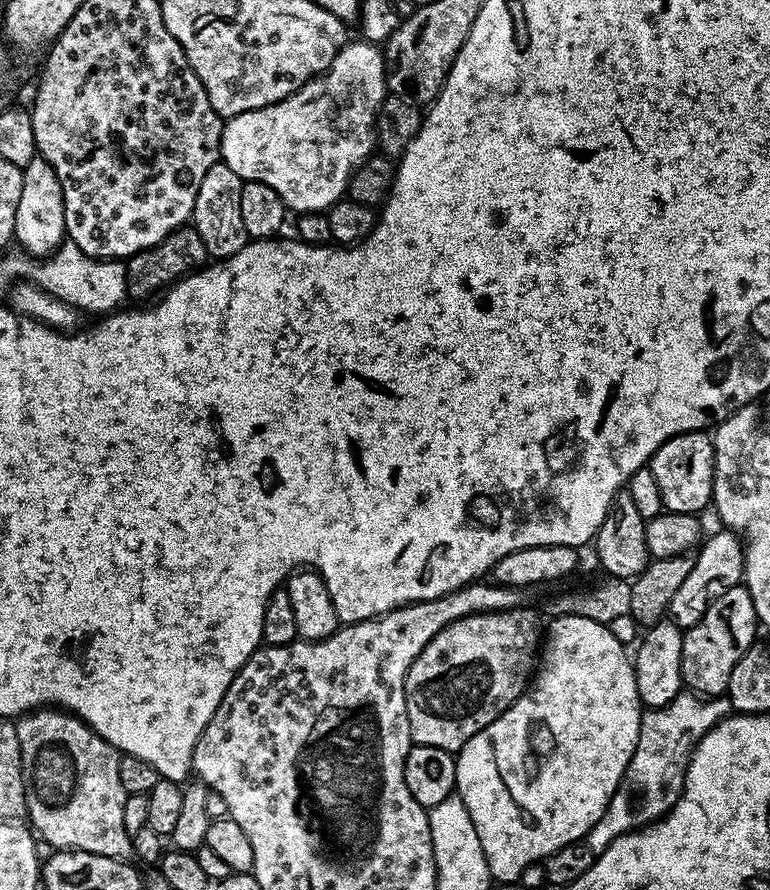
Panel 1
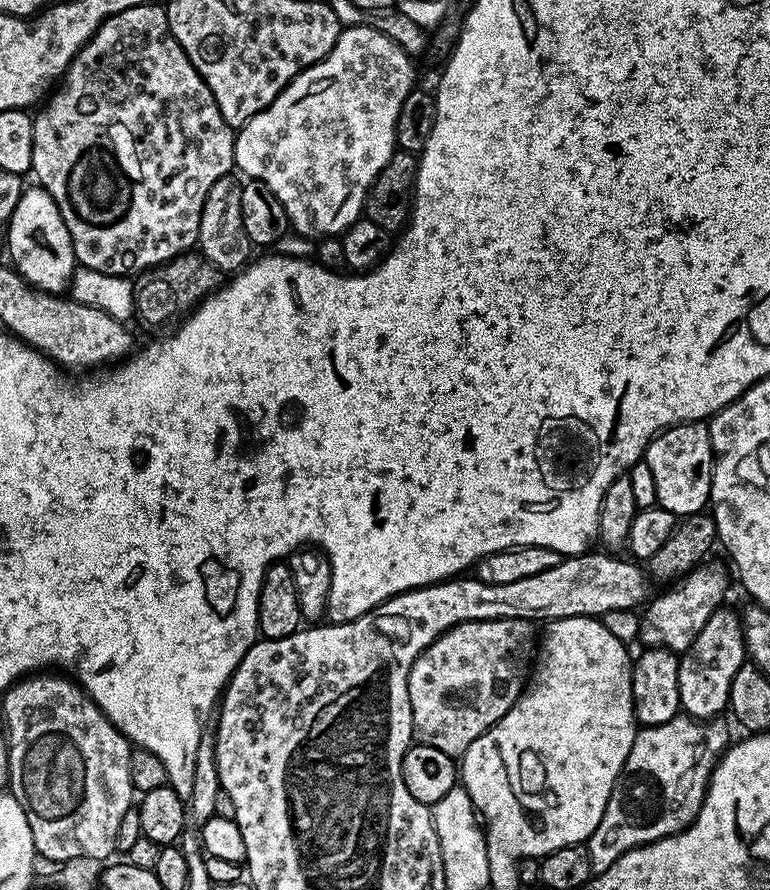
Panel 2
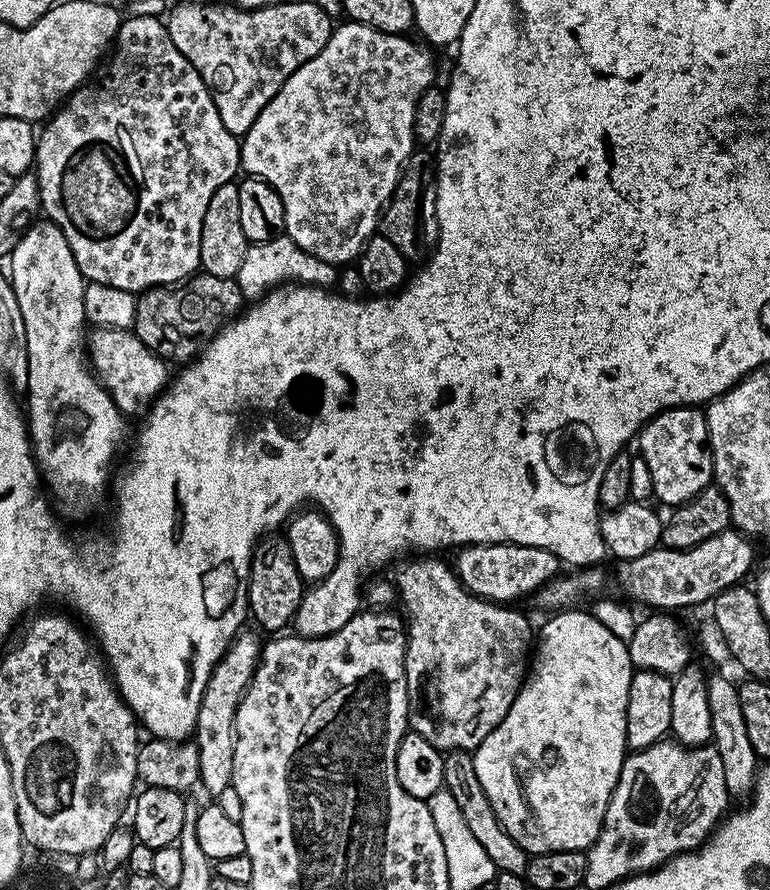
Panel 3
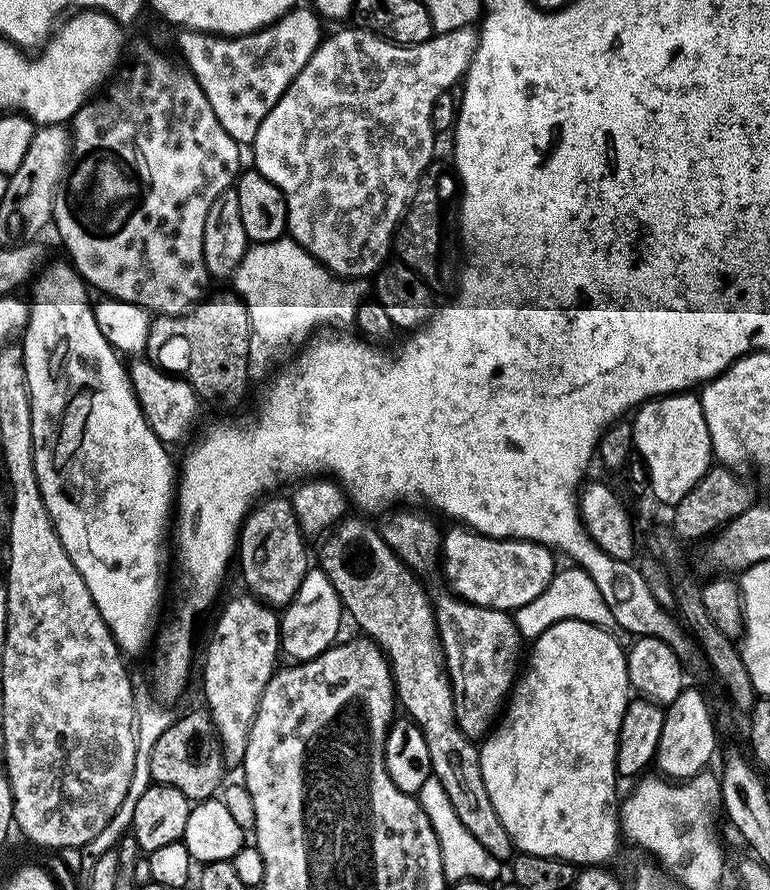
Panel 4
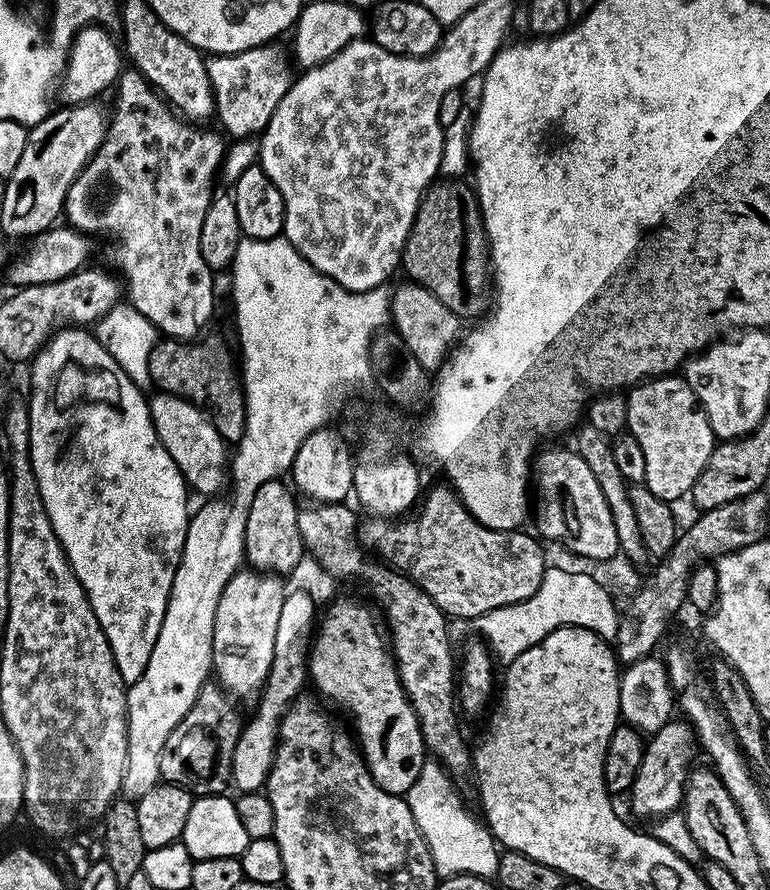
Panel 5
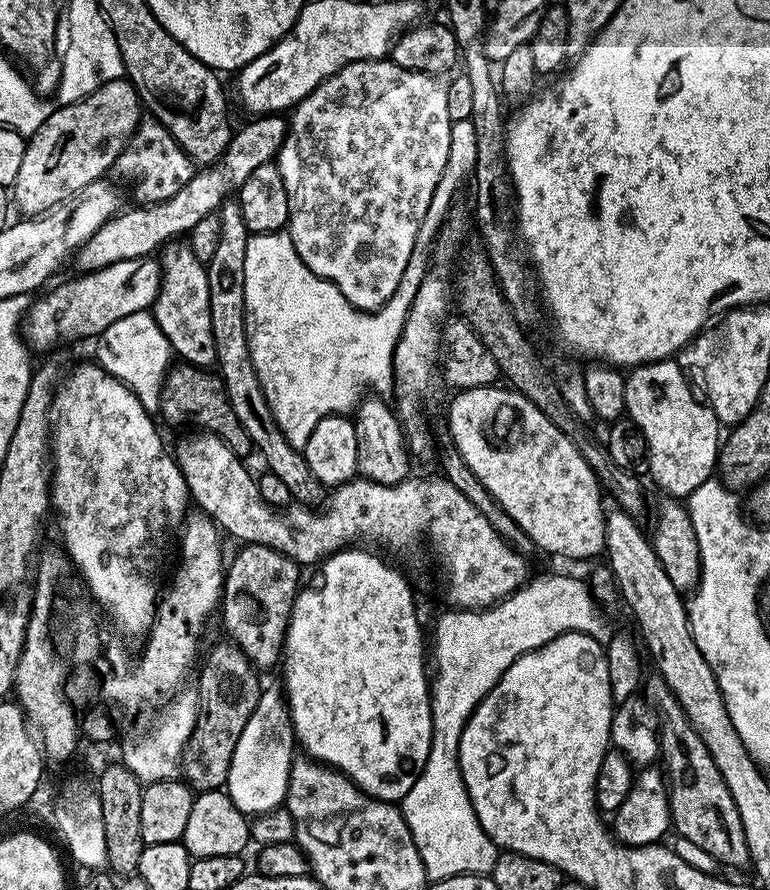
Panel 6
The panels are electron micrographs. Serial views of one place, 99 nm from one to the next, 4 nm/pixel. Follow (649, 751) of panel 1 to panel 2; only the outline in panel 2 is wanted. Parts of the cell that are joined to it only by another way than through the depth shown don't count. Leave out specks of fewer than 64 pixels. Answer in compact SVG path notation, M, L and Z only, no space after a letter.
M681 714L670 718L670 722L637 731L610 802L606 802L606 814L602 814L602 822L586 842L593 873L610 870L631 848L653 844L692 825L704 801L712 769L730 740L728 724L720 719L724 718L705 722Z

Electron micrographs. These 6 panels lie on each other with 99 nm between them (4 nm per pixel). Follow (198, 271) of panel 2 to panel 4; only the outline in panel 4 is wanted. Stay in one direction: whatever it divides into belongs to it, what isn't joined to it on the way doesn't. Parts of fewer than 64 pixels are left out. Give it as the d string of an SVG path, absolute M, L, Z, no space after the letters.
M220 292L217 296L209 295L183 316L157 315L148 325L146 349L147 359L151 360L157 368L187 380L201 401L209 400L220 408L236 408L243 402L244 395L248 392L248 352L250 356L253 351L252 323L248 307L239 295L229 292Z

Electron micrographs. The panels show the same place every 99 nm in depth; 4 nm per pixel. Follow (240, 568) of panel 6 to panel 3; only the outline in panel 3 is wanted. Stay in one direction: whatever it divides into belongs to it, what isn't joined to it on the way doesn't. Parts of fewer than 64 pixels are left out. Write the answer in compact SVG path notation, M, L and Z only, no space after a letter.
M241 631L226 650L226 654L213 666L210 682L206 682L206 690L202 694L202 706L198 706L194 743L198 750L200 784L212 798L216 798L222 794L222 790L232 786L232 759L236 737L234 714L238 710L238 702L244 697L248 683L252 681L252 672L256 669L256 662L260 659L262 640L248 631Z

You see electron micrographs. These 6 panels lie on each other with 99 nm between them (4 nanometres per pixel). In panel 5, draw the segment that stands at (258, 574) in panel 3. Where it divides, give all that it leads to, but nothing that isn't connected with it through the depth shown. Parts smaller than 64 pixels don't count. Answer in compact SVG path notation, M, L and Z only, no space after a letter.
M283 479L271 480L257 483L251 489L254 502L251 503L249 518L245 524L244 559L257 572L292 572L299 566L300 559L305 559L306 556L302 534L298 528L298 496L284 483Z

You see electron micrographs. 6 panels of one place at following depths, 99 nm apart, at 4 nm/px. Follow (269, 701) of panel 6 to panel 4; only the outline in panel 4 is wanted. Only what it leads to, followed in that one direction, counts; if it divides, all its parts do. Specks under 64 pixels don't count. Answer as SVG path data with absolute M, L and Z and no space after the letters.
M310 570L294 598L287 608L279 613L280 650L292 662L303 662L318 658L326 649L337 643L340 632L340 616L345 615L345 608L339 594L331 585L330 578L321 570Z

